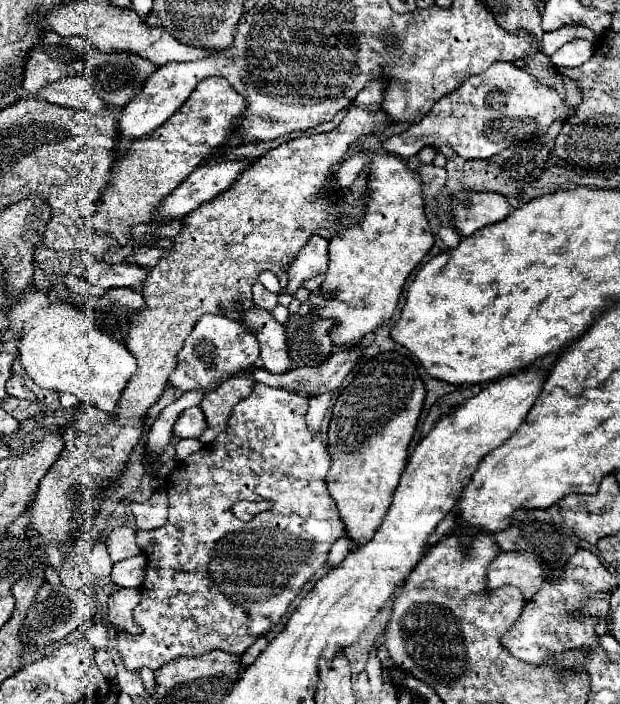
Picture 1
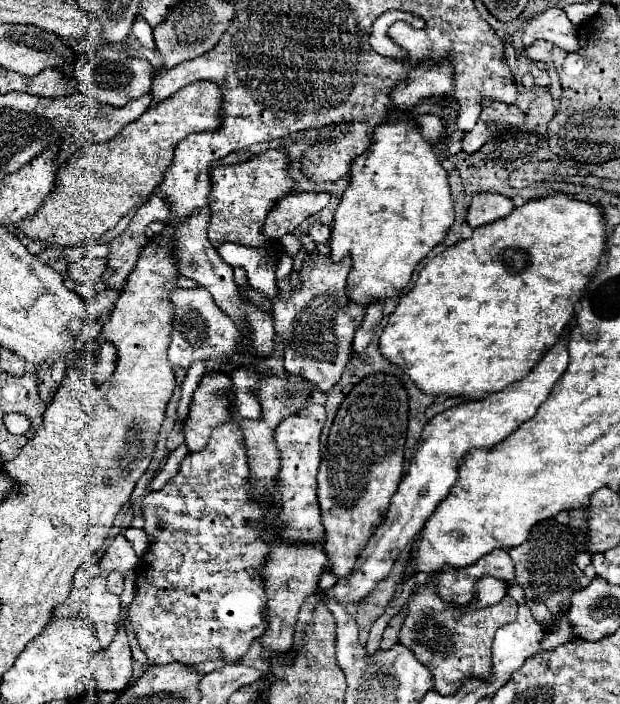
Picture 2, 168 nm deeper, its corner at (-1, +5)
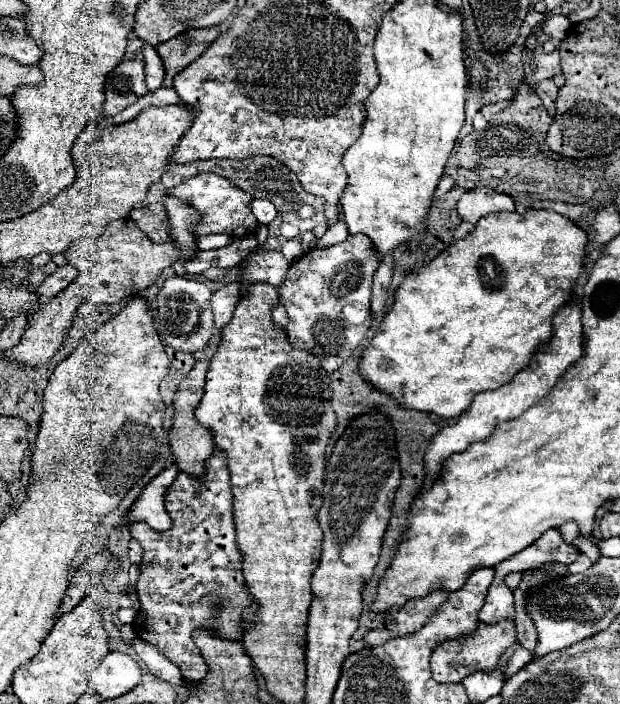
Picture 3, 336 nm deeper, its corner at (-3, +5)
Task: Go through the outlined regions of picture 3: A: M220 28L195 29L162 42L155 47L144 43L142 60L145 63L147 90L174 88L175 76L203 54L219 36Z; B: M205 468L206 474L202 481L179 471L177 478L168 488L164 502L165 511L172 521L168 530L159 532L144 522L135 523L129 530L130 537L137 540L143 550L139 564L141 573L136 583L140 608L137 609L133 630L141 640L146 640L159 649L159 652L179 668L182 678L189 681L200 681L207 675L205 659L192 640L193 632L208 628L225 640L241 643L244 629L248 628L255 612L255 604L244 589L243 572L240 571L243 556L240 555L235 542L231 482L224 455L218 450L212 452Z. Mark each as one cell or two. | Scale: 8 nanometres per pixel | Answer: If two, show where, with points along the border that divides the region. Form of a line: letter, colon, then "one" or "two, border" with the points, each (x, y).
A: two, border (154, 47), (163, 66), (162, 86)
B: one

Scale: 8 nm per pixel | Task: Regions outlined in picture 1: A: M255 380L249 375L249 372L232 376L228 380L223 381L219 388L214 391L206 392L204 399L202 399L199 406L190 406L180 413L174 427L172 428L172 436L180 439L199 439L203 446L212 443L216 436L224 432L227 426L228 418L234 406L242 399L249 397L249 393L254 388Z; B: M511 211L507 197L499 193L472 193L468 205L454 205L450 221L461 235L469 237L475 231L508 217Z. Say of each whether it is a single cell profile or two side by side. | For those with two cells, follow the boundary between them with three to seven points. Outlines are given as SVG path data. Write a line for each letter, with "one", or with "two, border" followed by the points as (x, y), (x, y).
A: two, border (199, 405), (205, 419), (205, 427), (199, 438)
B: one

